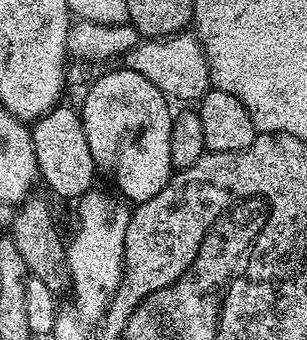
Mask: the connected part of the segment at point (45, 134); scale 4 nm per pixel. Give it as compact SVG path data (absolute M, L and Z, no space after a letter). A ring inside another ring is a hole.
M60 103L34 122L30 130L42 184L47 184L59 197L78 199L84 193L92 192L94 185L91 184L97 178L97 170L80 110L75 107L70 109L66 103Z

